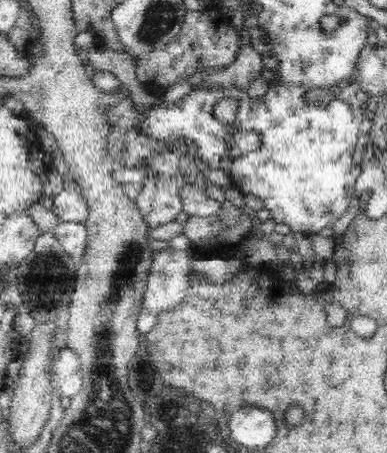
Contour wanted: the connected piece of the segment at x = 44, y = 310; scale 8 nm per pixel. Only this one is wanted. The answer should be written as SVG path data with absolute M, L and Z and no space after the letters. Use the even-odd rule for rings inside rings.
M42 232L35 240L35 248L20 264L16 266L19 293L22 297L21 309L36 319L37 323L60 321L69 317L69 305L75 289L78 260L70 256L52 233Z

